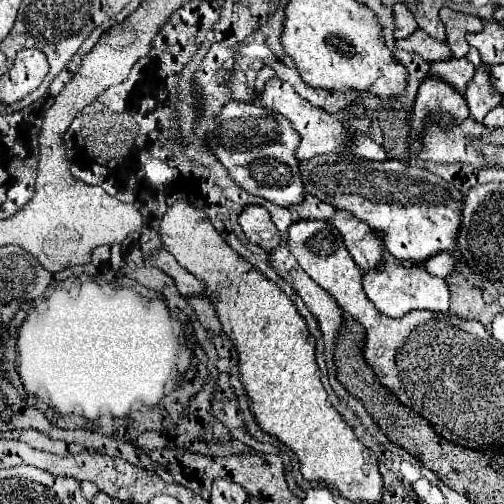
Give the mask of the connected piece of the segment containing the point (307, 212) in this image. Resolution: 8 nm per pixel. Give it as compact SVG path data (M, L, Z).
M304 195L304 201L298 205L292 205L290 211L296 211L296 215L300 219L324 219L328 221L328 217L332 217L332 213L336 213L336 209L312 195Z

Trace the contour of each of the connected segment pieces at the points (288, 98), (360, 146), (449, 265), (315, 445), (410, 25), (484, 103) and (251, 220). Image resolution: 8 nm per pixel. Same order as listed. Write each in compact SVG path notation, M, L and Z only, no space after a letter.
M272 77L264 89L260 91L260 95L256 95L256 99L260 101L262 107L266 109L276 109L282 117L286 117L292 125L292 129L300 135L300 145L296 147L296 159L312 159L314 155L322 155L328 151L338 151L346 147L346 129L344 125L338 121L336 115L326 113L324 109L318 109L314 105L310 105L308 101L304 101L296 91L292 91L292 87L284 81L278 81L276 77Z
M368 135L356 137L356 147L352 149L352 153L366 157L366 159L372 159L372 161L384 161L386 159L386 151L374 139L370 139Z
M438 253L438 255L430 257L424 265L432 275L438 275L444 279L454 269L454 257L450 253Z
M184 199L176 201L162 217L158 235L164 249L204 283L204 297L212 301L224 333L238 351L240 381L258 427L296 453L304 479L324 481L350 501L380 501L384 487L378 459L354 437L352 427L328 401L314 357L316 343L304 319L298 315L296 305L276 283L268 281L230 249L204 211Z
M396 3L394 5L394 39L404 39L408 35L412 35L418 29L412 13L406 9L406 5Z
M480 65L474 73L474 77L470 79L466 91L462 93L462 97L466 99L466 105L470 109L470 117L476 119L478 123L482 123L482 119L486 117L486 113L500 105L502 97L500 93L496 93L490 85L488 85L488 65Z
M248 205L240 213L238 223L246 239L254 245L260 245L264 251L272 251L276 249L276 245L280 245L280 237L276 233L276 227L272 225L270 213L262 205Z

